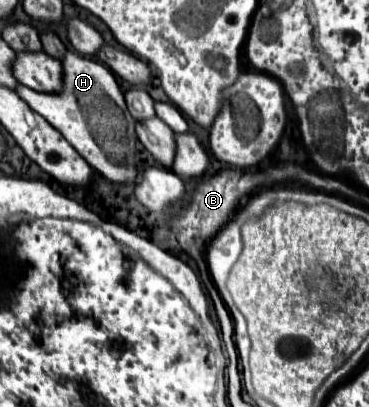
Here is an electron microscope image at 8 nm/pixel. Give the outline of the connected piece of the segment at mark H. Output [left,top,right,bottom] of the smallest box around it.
[16,50,138,184]

